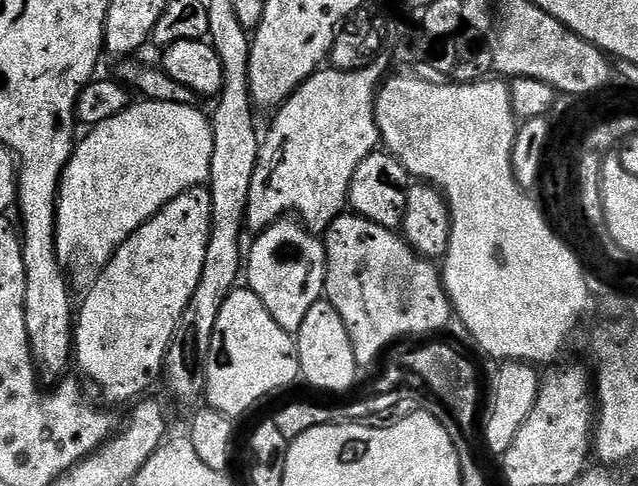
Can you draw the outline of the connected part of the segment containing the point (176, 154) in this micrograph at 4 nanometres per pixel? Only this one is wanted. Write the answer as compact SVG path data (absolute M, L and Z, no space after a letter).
M141 99L130 104L119 115L92 126L85 138L76 142L73 158L61 172L61 187L57 190L57 259L67 270L72 284L88 290L97 282L97 275L119 247L147 219L151 219L171 199L183 191L204 186L211 171L213 150L213 123L193 105L180 105L170 101Z

